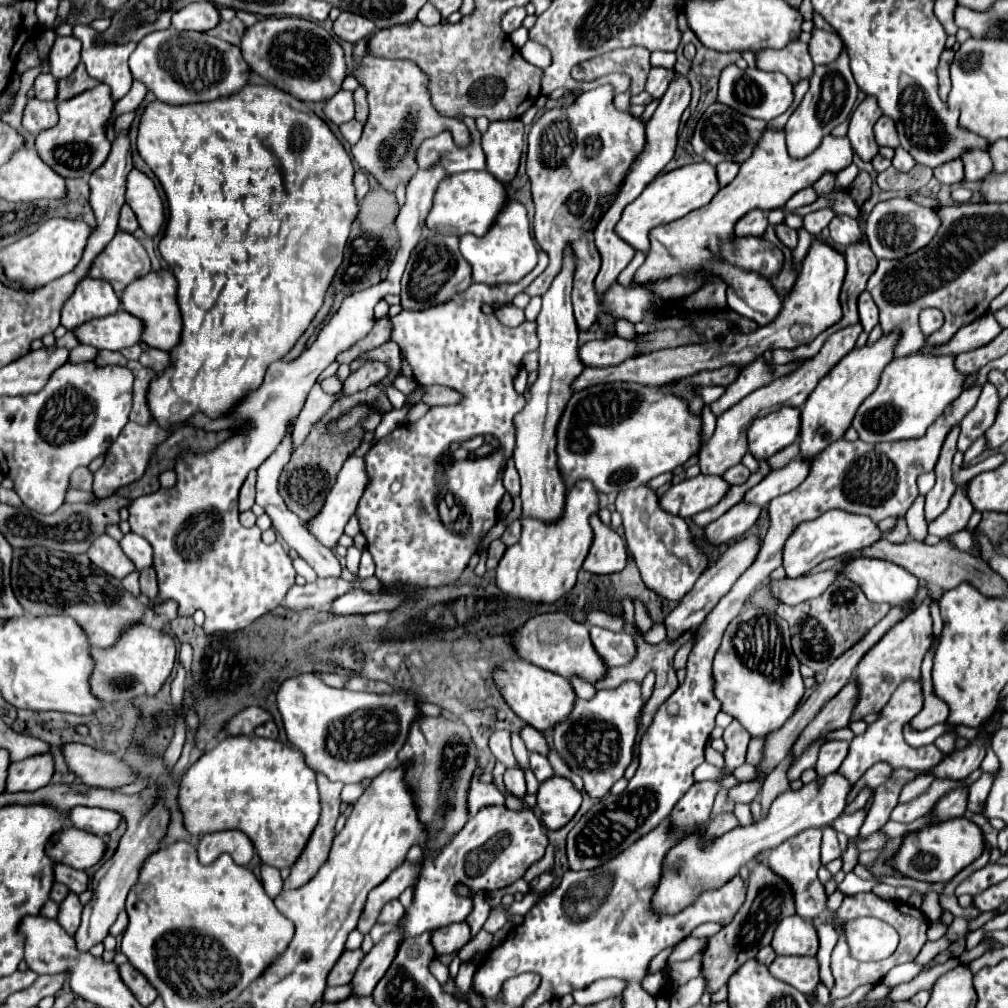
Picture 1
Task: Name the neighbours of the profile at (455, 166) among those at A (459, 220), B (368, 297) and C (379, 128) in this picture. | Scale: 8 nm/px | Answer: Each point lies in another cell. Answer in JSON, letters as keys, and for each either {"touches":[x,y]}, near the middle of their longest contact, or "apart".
{"A":{"touches":[466,171]},"B":{"touches":[432,166]},"C":{"touches":[418,147]}}

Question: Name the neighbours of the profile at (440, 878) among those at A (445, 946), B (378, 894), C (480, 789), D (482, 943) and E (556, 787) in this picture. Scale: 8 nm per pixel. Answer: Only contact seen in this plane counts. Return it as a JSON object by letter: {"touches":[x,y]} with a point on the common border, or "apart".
{"A":{"touches":[448,925]},"B":{"touches":[419,874]},"C":{"touches":[486,806]},"D":"apart","E":{"touches":[540,819]}}

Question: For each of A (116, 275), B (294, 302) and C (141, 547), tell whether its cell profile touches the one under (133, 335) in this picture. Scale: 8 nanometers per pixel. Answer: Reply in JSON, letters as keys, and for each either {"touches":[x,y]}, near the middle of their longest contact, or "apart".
{"A":"apart","B":"apart","C":"apart"}

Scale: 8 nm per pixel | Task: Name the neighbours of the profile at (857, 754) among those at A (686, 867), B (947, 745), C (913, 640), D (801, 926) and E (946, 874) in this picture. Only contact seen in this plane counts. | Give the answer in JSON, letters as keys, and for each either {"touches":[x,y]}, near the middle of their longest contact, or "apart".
{"A":{"touches":[845,777]},"B":{"touches":[939,750]},"C":{"touches":[895,689]},"D":"apart","E":"apart"}

